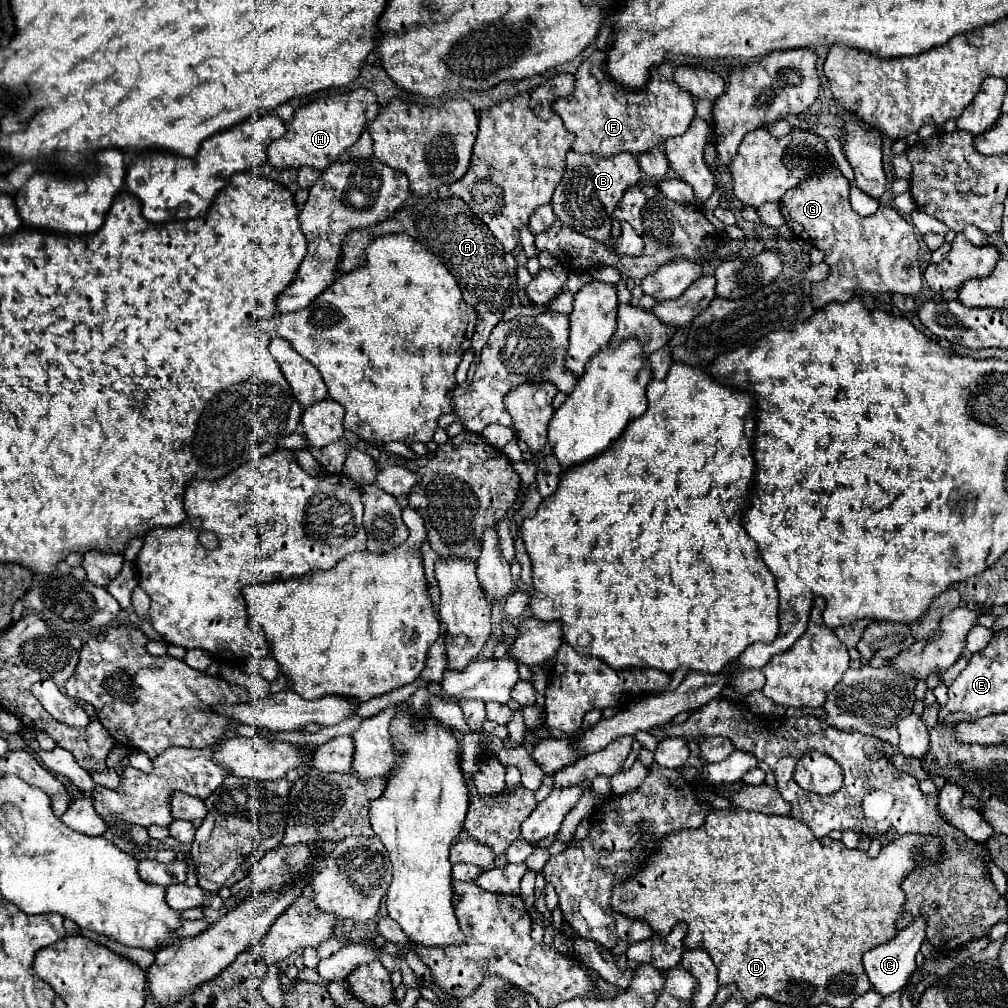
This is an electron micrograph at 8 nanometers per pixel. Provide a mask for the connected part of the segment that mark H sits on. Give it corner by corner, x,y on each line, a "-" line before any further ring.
356,89
336,99
316,99
308,107
298,109
292,123
288,125
286,135
276,139
268,147
268,163
274,169
308,165
318,171
324,171
330,163
338,159
340,153
344,153
358,141
358,137
364,133
368,123
376,119
376,115
378,115
376,95
368,89

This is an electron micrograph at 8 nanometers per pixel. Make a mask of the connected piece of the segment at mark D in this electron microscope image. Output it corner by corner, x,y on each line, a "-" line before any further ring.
720,809
720,811
710,811
702,827
682,829
680,833
674,833
672,837
668,837
668,841
660,847
660,853
656,853
656,857
648,861
648,869
642,869
632,881
626,881
624,885
618,885
614,889
612,909
628,917
638,917
638,919
648,921
650,927
660,935
670,933
678,921
686,921
688,933
686,933
684,945
692,949
706,949
714,965
718,967
718,983
720,985
736,983
738,991
742,993
746,1001
754,1001
758,995
766,995
766,997
776,997
776,1001
780,1003
788,1003
796,1007
808,1007
808,1005
820,1005
820,1003
826,1003
832,1007
850,1007
856,997
872,989
872,983
862,967
862,955
868,949
874,949
876,945
896,935
896,919
902,915
902,909
906,903
906,895
900,887
902,881
908,877
908,873
912,873
918,867
920,857
926,859
928,863
934,863
940,859
942,853
944,853
944,847
942,847
940,837
924,837
918,833
906,833
900,839
884,845
876,857
870,857
868,851
848,849
844,847
842,841
834,841
830,837
822,837
822,839
814,837
810,827
804,821
796,821
794,817
776,817
776,815
764,815
756,811
744,811
744,809
734,809
734,811

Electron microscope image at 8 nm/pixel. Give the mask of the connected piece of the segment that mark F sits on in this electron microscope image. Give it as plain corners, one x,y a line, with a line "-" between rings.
606,51
592,53
576,71
576,85
570,101
558,99
552,105
554,113
562,117
568,131
576,135
572,145
574,153
614,157
626,151
640,155
658,147
670,137
686,133
690,121
696,115
694,101
688,93
678,89
670,63
652,69
648,87
642,91
628,91
612,83
612,79
602,69
604,61

